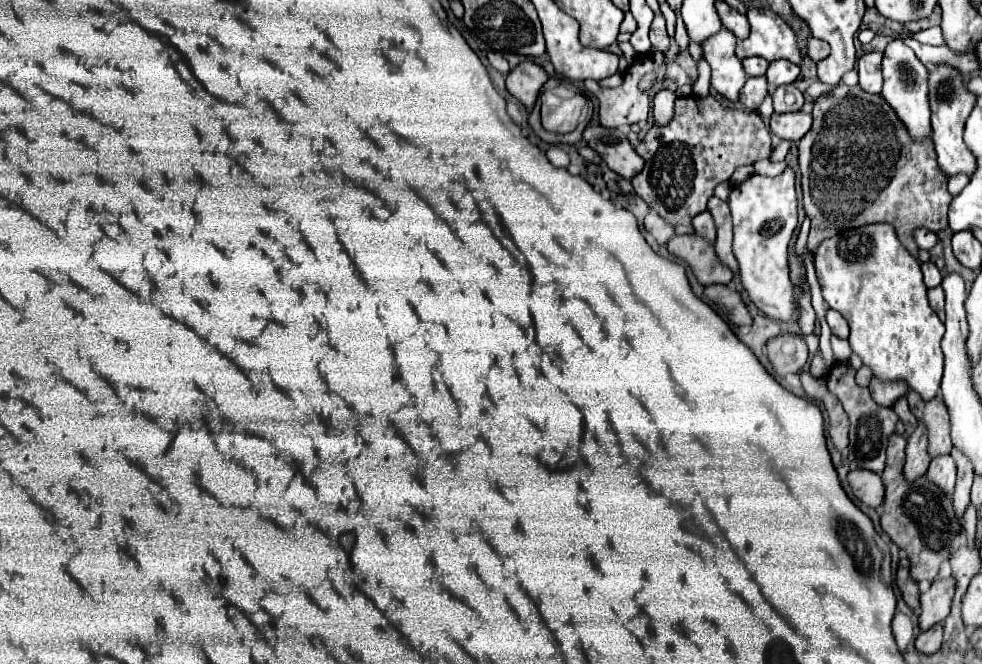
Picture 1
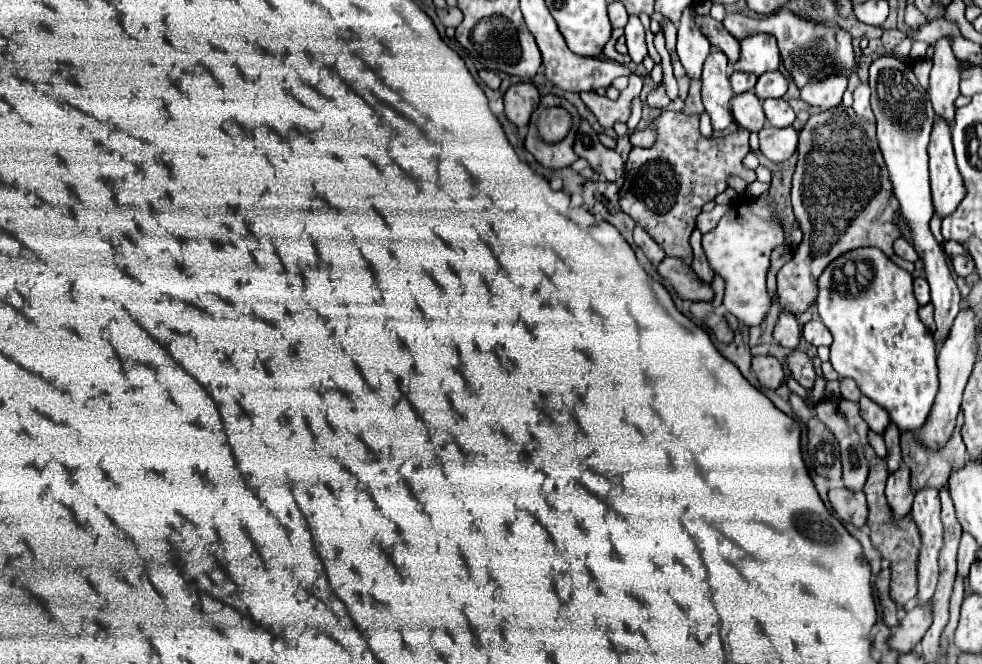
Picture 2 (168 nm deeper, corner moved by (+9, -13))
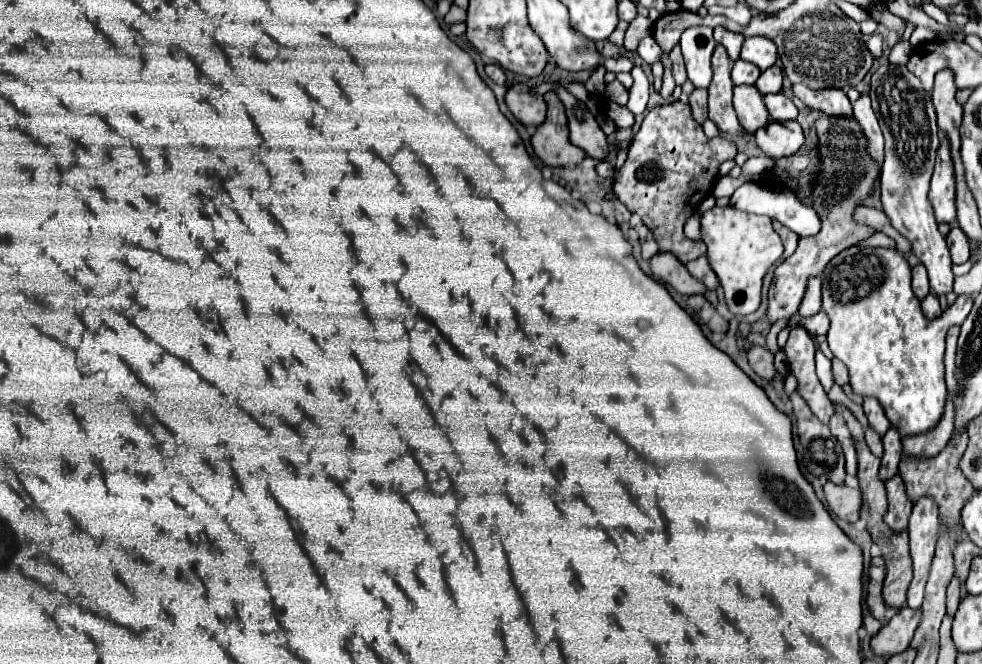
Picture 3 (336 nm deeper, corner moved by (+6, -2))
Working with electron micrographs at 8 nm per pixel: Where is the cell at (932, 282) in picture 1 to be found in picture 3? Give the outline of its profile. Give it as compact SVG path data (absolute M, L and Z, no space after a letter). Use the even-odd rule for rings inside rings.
M918 263L914 269L912 269L912 289L916 293L918 299L924 299L928 293L930 293L930 285L928 285L928 275L926 275L926 269L922 263Z

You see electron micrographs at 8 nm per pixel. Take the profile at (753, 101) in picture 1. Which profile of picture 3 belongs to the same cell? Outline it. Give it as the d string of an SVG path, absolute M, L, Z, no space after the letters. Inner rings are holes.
M754 85L734 87L734 111L738 115L740 125L748 133L756 133L760 127L768 123L768 109L762 101L760 91Z

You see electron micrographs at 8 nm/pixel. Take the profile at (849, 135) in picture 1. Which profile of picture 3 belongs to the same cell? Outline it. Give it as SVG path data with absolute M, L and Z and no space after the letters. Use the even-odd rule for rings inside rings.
M822 117L816 121L816 131L822 167L812 189L812 207L818 211L822 219L822 229L818 235L800 239L794 255L790 255L782 265L776 267L774 280L768 292L766 317L770 323L788 319L798 311L806 289L806 281L812 273L822 273L828 261L836 257L842 249L852 247L874 233L874 229L856 225L852 221L852 209L856 209L856 205L860 205L862 199L870 195L878 179L878 169L876 165L872 165L868 151L864 151L864 135L860 133L860 125L856 125L856 119Z

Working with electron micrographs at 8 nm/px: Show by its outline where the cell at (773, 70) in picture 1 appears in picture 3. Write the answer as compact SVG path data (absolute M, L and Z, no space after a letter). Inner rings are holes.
M774 65L770 69L766 69L758 81L756 81L756 87L762 95L768 95L768 93L778 93L782 89L782 71Z

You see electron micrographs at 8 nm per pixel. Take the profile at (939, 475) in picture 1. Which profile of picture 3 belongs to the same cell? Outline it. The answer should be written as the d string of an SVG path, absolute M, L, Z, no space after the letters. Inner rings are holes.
M930 497L920 499L912 509L910 525L908 525L910 557L912 557L912 569L914 569L914 577L906 593L906 603L910 609L920 609L922 605L924 581L928 579L928 569L934 557L938 529L940 529L940 519L938 519L936 503Z

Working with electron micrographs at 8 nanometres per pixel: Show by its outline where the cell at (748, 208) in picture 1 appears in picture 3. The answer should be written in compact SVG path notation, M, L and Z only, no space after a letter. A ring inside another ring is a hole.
M714 207L700 217L700 235L706 243L708 263L712 265L716 277L726 295L726 305L732 315L754 313L760 305L762 279L772 263L784 253L782 239L772 229L770 217L748 215L732 207Z

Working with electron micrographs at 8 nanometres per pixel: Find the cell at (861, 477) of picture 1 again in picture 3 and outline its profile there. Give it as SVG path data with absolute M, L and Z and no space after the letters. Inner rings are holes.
M826 483L824 485L824 497L826 497L828 507L834 515L838 515L840 519L844 519L848 523L858 521L858 513L860 513L860 505L862 505L862 497L860 497L858 487L850 489L848 485Z

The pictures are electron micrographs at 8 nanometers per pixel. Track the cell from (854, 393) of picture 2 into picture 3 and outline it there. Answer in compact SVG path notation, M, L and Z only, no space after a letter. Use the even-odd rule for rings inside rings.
M832 359L832 375L834 375L834 383L838 385L846 385L848 383L848 369L840 359Z

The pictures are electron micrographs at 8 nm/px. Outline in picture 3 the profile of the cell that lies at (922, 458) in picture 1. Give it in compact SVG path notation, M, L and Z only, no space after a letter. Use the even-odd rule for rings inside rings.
M900 475L892 477L886 481L886 493L888 493L888 513L884 517L884 521L890 525L890 529L894 533L902 533L908 527L908 517L912 511L912 503L906 497L906 489L904 483L900 479Z

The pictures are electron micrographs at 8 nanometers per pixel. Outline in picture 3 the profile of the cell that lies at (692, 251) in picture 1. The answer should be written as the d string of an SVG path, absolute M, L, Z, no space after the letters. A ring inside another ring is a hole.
M658 253L650 259L650 269L656 279L660 279L666 285L672 285L682 295L704 295L704 285L696 281L684 263L680 263L670 253Z

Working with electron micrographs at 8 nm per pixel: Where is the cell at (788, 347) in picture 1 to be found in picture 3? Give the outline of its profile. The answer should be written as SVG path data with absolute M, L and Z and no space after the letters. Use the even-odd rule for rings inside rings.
M752 347L748 351L748 363L754 369L756 375L760 375L762 379L774 379L776 371L774 371L774 355L766 349L766 347Z

